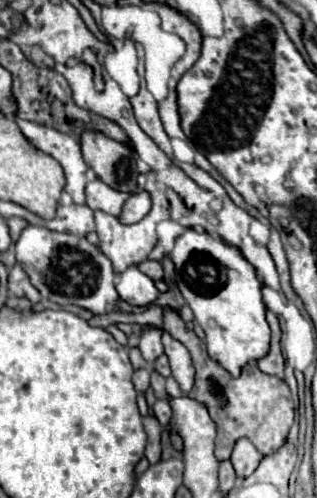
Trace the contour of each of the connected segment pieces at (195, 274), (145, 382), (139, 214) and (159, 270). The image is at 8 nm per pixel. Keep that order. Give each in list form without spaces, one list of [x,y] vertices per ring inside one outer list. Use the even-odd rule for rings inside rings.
[[[185,229],[183,235],[177,237],[175,247],[171,251],[171,259],[175,263],[175,281],[185,297],[187,305],[195,313],[195,321],[205,331],[205,343],[211,359],[215,359],[221,367],[225,367],[233,377],[241,373],[241,367],[251,359],[261,359],[269,351],[269,325],[265,321],[265,303],[261,299],[261,281],[253,269],[253,265],[243,257],[243,253],[227,245],[221,239],[211,237],[209,233],[199,233],[195,229]]]
[[[137,369],[133,373],[133,385],[135,385],[135,391],[145,393],[149,389],[149,371],[147,369]]]
[[[139,191],[139,193],[133,193],[133,195],[125,201],[119,219],[121,219],[123,223],[137,223],[137,221],[141,221],[149,211],[151,211],[151,197],[149,197],[147,191]]]
[[[147,259],[145,263],[139,263],[137,267],[139,267],[145,275],[149,275],[151,279],[161,279],[161,277],[163,277],[163,267],[161,267],[159,261],[151,261],[151,259]]]

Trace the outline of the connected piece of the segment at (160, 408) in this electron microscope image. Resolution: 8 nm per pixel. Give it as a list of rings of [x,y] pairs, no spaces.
[[[157,399],[155,405],[153,405],[153,415],[157,417],[157,421],[159,421],[163,427],[167,427],[167,423],[169,423],[169,419],[171,419],[171,407],[169,407],[169,403],[163,401],[163,399]]]

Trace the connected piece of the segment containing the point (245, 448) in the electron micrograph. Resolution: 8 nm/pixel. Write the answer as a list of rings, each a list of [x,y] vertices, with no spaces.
[[[245,437],[235,443],[233,453],[231,453],[231,463],[233,463],[239,477],[249,477],[257,469],[261,459],[263,459],[263,455]]]

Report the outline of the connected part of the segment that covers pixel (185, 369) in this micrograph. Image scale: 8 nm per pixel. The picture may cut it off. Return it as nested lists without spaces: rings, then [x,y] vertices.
[[[163,333],[161,337],[163,337],[163,345],[165,345],[165,355],[169,357],[169,365],[171,365],[173,377],[179,383],[181,391],[189,393],[193,389],[193,381],[195,381],[195,369],[193,369],[191,355],[169,333]]]

